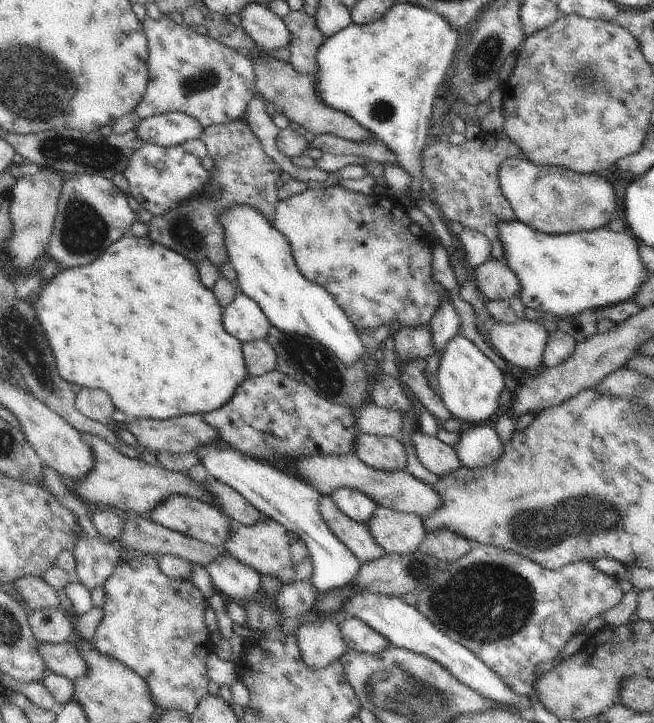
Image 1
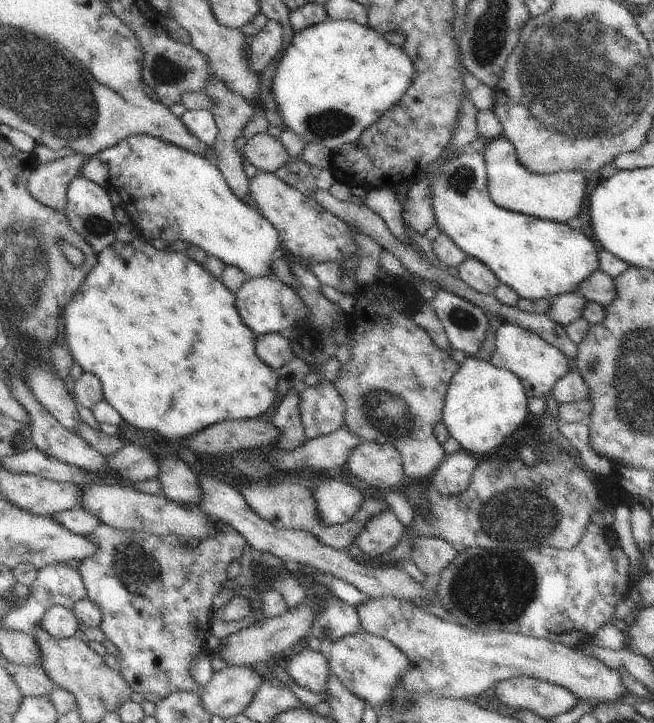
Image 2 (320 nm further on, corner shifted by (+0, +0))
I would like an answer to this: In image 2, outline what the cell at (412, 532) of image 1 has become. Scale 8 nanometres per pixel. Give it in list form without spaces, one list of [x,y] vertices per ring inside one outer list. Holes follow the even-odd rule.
[[[392,510],[373,516],[362,529],[355,544],[364,555],[381,557],[393,549],[405,536],[404,526]]]

